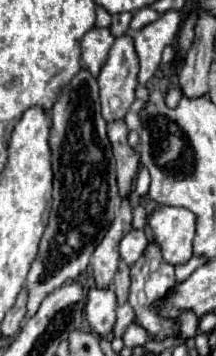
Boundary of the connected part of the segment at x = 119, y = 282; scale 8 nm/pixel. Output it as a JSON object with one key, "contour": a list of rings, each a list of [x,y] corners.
{"contour":[[[119,261],[119,269],[113,279],[113,289],[117,295],[117,303],[123,305],[129,295],[129,265],[125,261]]]}

